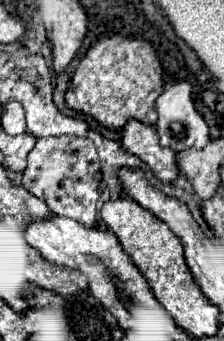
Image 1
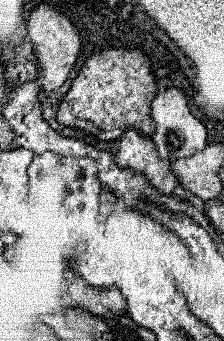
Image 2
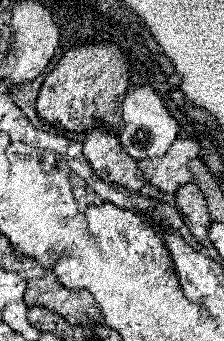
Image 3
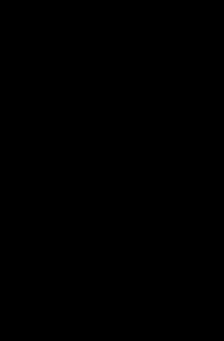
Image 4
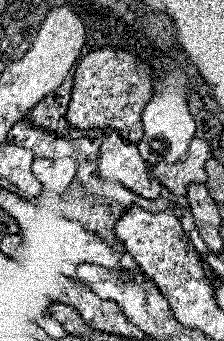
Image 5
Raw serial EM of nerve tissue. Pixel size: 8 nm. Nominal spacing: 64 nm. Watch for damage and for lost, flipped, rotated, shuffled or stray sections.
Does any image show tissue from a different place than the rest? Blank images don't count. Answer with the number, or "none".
none

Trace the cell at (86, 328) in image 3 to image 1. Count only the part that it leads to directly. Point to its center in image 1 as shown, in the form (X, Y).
(86, 337)

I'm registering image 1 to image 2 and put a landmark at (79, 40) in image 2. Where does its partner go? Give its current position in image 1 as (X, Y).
(86, 28)

